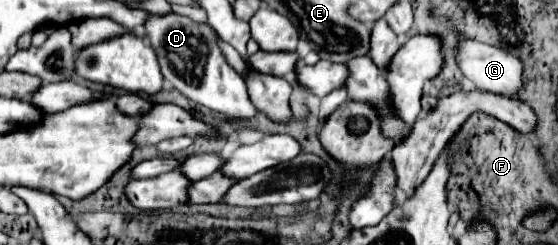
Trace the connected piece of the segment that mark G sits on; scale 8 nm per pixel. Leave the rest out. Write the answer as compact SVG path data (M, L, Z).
M465 38L461 40L461 46L459 46L459 64L461 64L463 76L473 80L477 84L477 90L481 92L517 98L519 92L523 90L523 62L503 48Z

